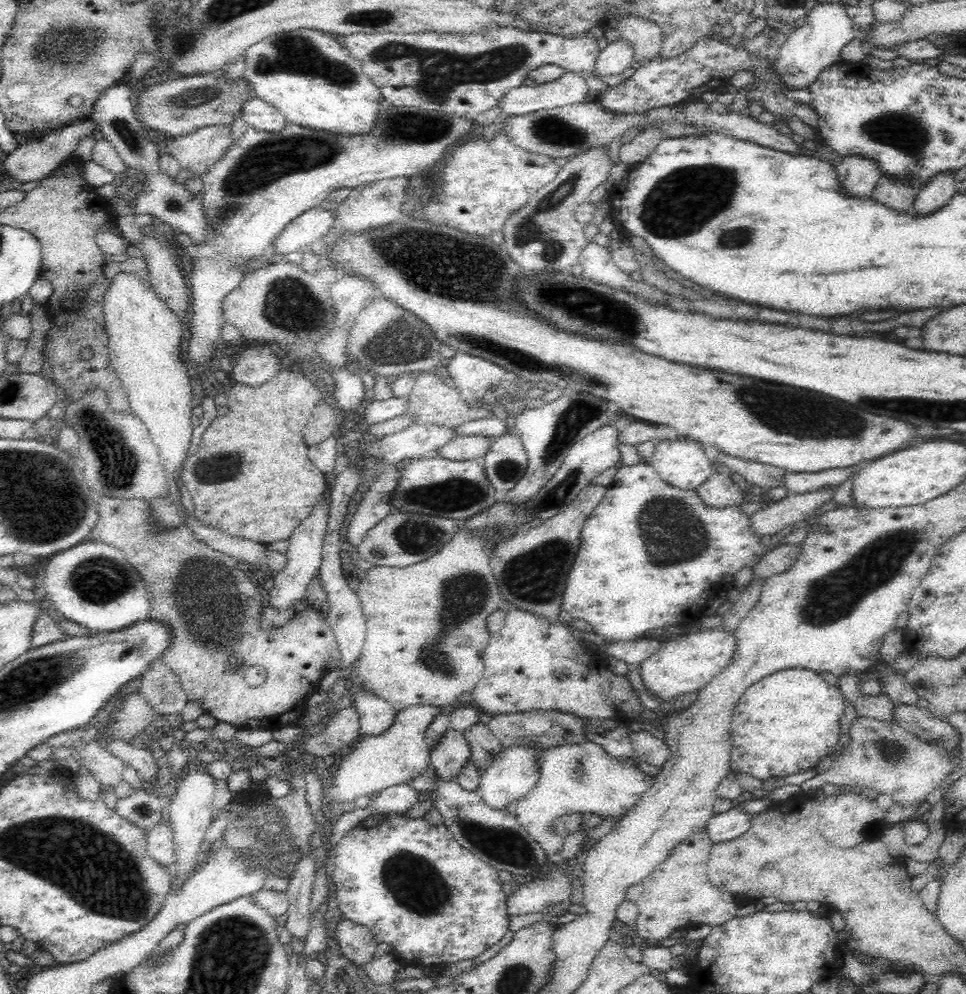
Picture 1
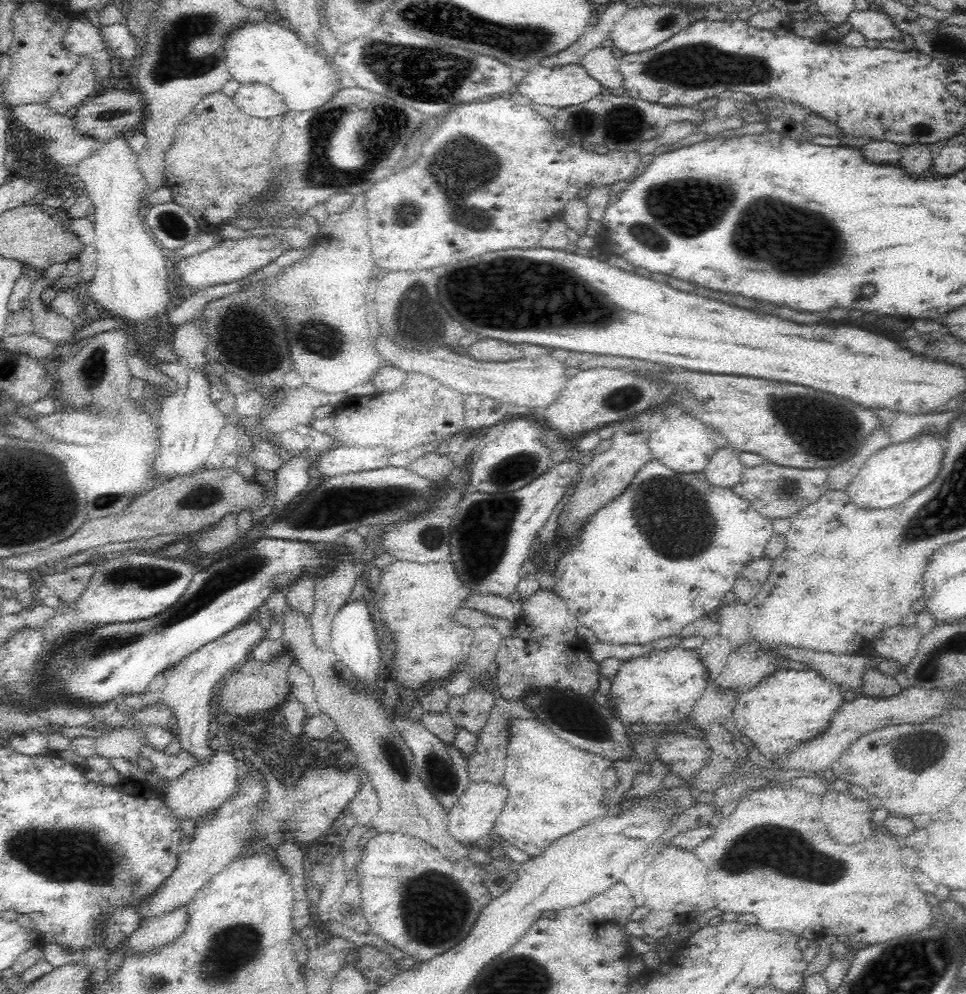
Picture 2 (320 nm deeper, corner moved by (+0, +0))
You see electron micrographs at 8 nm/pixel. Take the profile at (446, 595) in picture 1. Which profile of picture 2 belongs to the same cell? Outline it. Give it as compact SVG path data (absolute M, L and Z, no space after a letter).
M394 562L382 568L382 580L374 588L374 600L394 634L392 648L398 650L398 654L394 654L394 666L400 686L417 689L438 678L451 678L464 665L471 650L474 630L452 621L450 614L462 607L470 594L450 562Z

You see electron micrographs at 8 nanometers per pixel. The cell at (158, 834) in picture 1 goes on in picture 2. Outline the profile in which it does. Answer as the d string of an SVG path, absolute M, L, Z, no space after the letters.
M213 751L212 756L204 762L196 762L174 781L167 783L164 790L164 805L172 811L174 816L191 818L195 821L206 819L211 810L218 809L234 792L240 782L238 774L238 759L240 753L228 751Z

